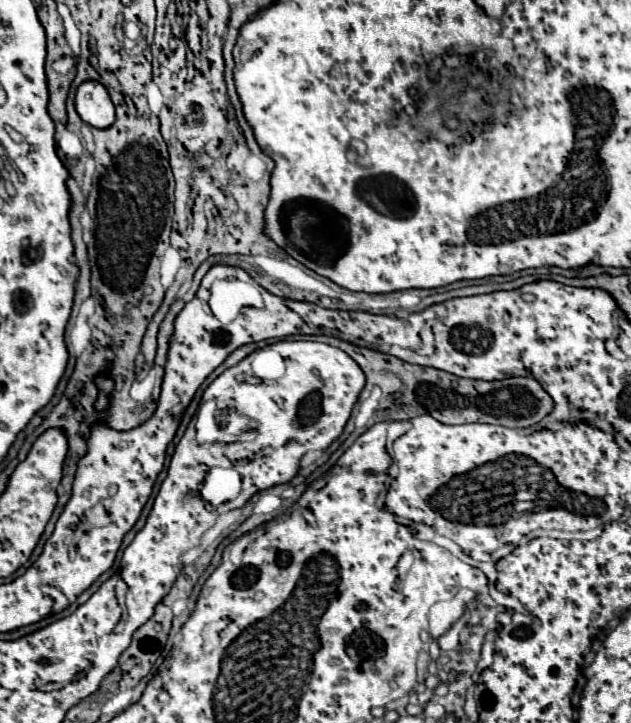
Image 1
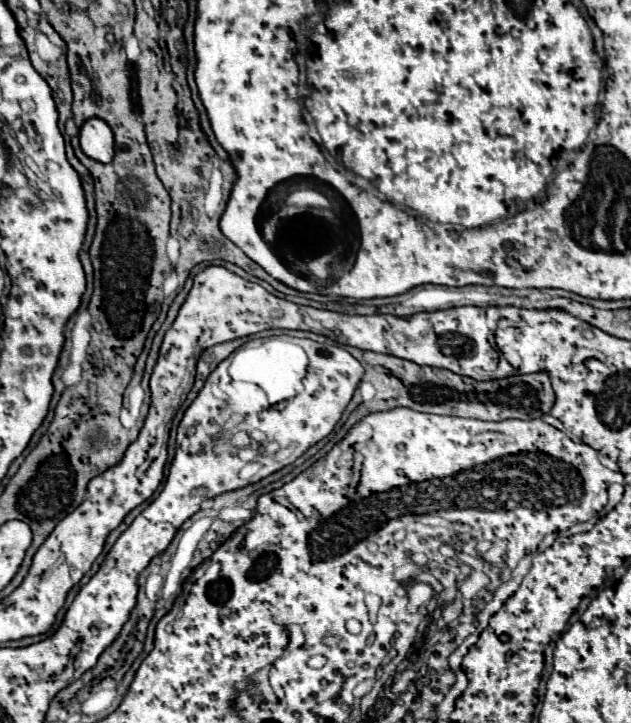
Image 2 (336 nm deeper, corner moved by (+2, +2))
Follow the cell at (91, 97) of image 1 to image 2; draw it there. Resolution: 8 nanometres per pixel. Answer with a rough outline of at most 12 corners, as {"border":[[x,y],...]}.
{"border":[[102,118],[80,128],[84,154],[98,162],[114,158],[114,134]]}

